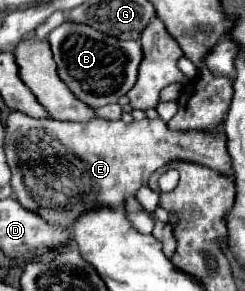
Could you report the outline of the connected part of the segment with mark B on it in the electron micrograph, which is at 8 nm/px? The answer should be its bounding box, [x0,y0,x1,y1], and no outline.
[47,22,143,108]

